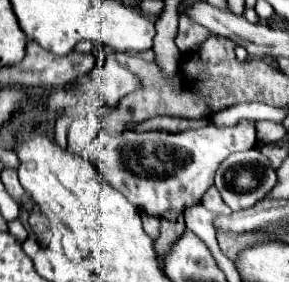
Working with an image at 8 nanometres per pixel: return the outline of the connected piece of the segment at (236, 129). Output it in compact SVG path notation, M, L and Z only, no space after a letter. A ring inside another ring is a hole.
M239 121L233 127L205 125L181 133L123 131L97 139L95 167L107 177L107 183L115 185L139 211L161 217L165 211L183 213L197 205L203 193L213 185L219 163L235 151L249 151L255 147L255 141L255 121Z

